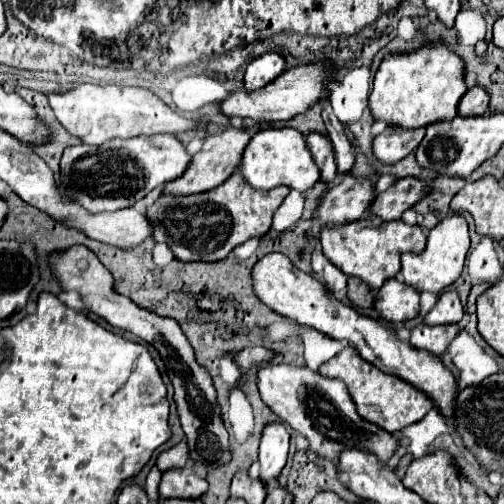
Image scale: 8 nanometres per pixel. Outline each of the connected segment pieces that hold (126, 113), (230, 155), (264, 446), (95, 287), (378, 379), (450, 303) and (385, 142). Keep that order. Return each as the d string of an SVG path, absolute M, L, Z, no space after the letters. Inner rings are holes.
M80 84L78 88L66 94L50 94L50 106L60 120L60 124L72 134L78 136L84 144L104 144L112 138L134 138L150 134L180 134L196 130L202 126L200 118L186 118L178 114L172 106L160 100L152 90L138 86L100 86L100 84Z
M228 126L222 134L208 134L204 138L202 150L192 156L184 176L166 182L162 188L162 194L200 194L200 192L220 186L240 164L240 158L242 158L242 152L244 152L244 146L248 144L248 140L250 140L248 134L244 134L240 128L232 128L232 126Z
M272 422L264 428L258 454L260 480L264 486L268 486L272 480L280 476L282 468L286 466L288 446L290 446L290 434L282 422Z
M74 244L74 248L66 248L66 252L58 252L58 256L50 256L50 270L54 272L54 278L58 280L62 290L76 290L82 296L82 302L86 304L86 308L90 312L106 318L108 324L112 324L116 328L122 328L126 332L132 332L134 336L150 342L160 352L160 356L162 356L162 360L166 364L170 382L174 386L174 402L178 406L178 416L180 416L180 422L182 422L182 430L188 436L188 448L190 448L192 460L208 464L208 466L222 466L222 464L226 464L230 460L228 432L226 432L226 428L222 424L222 418L220 418L220 406L216 402L216 390L212 386L210 374L194 360L194 350L192 350L190 342L186 340L180 324L176 320L172 320L172 318L162 318L162 316L158 316L154 312L138 308L130 298L114 292L114 280L112 280L114 276L110 276L110 270L98 260L98 256L94 256L94 252L90 252L82 244Z
M346 346L340 354L336 354L332 360L322 364L318 372L326 378L342 380L358 408L358 414L364 420L370 420L370 422L378 424L380 428L386 428L388 432L402 430L402 428L422 420L422 416L430 408L434 408L434 402L422 390L414 388L410 382L406 382L394 374L382 372L380 368L372 366L368 360L362 360L362 356L358 354L358 350L354 346Z
M448 290L442 292L438 302L434 304L434 308L424 316L424 324L436 326L436 324L452 324L452 322L460 322L462 320L462 302L458 292Z
M386 128L382 134L378 134L372 142L372 152L376 160L382 164L396 164L410 152L418 148L418 144L424 138L424 128L418 130L394 130Z

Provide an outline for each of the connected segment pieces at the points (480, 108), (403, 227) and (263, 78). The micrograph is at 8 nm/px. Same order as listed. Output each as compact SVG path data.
M474 86L474 88L468 88L468 92L462 96L458 104L458 114L460 116L478 116L478 114L484 114L486 108L488 108L486 90L480 86Z
M364 216L352 224L338 226L338 228L322 228L320 244L324 256L340 268L346 276L356 276L364 280L374 292L380 284L388 278L398 276L400 272L400 258L404 252L422 252L426 246L426 234L420 226L408 226L402 220L394 222L378 222L370 216Z
M276 52L262 54L254 62L248 64L244 72L244 88L246 90L260 90L264 88L270 80L276 80L282 72L286 70L286 60L284 56Z

